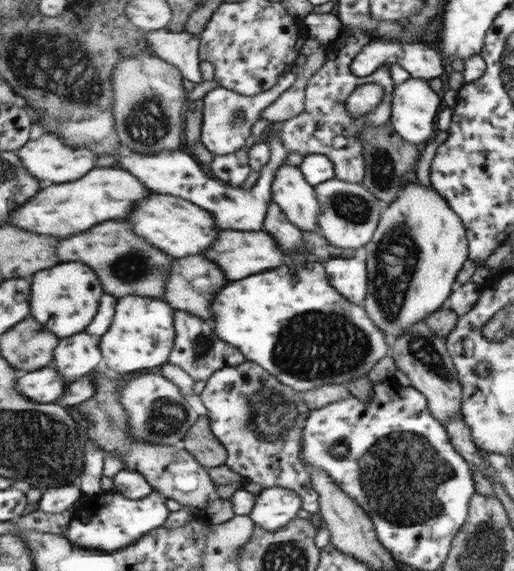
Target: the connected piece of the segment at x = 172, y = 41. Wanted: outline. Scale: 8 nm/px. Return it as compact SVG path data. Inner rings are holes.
M161 26L159 30L145 32L145 39L154 55L180 68L185 79L195 85L202 83L199 49L201 38L193 33L170 33Z

